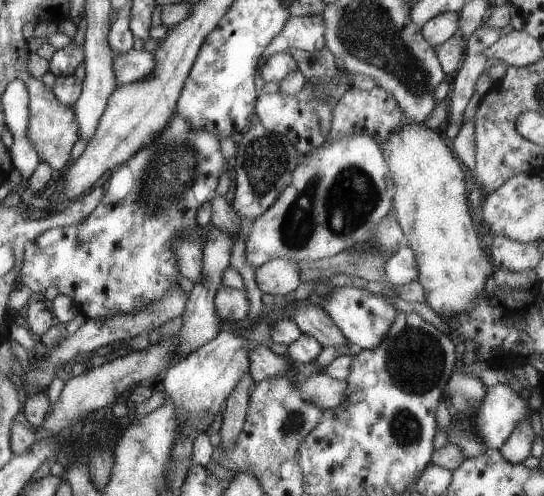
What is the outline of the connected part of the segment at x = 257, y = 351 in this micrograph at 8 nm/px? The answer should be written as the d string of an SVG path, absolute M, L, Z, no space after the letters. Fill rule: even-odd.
M257 344L248 350L248 373L256 384L262 379L275 376L295 376L296 371L288 364L288 361L280 355L273 354L267 345Z

